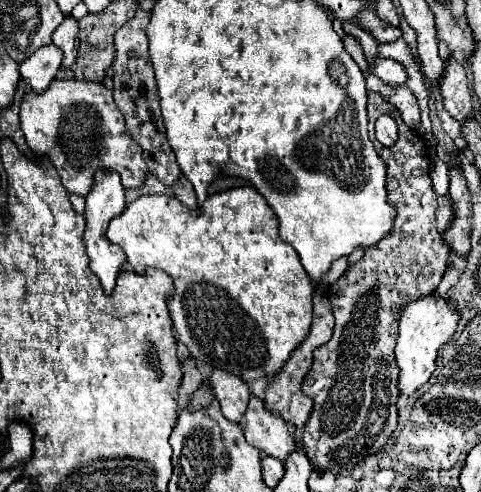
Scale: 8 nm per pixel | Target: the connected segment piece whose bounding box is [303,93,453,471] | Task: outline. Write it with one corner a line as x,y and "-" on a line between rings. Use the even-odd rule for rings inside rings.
369,93
367,113
369,113
369,127
371,127
369,139
373,141
377,153
387,163
387,193
389,193
389,201
397,209
397,217
395,217
393,233
383,241
379,241
377,247
371,247
361,257
359,263
351,265
349,271
343,277
339,277
339,281
329,285
329,299
335,315
333,337
329,339
329,343
313,351
311,373
307,373
303,381
303,393
315,401
311,417
303,429
303,445
305,445
305,455
309,457
313,469
317,471
351,469
365,457
385,447
387,439
393,435
397,427
397,397
399,397
399,391
397,391
399,367
395,363
393,347
397,343
399,313
413,299
431,295
435,291
435,287
439,285
447,269
447,257
451,253
449,247
441,243
441,229
449,227
449,223
453,221
453,207
449,197
437,197
431,189
431,179
429,179
431,157
425,141
417,131
411,131
403,123
401,113
379,93
-
385,113
391,115
399,127
399,137
393,147
383,147
375,139
375,131
373,131
377,117

